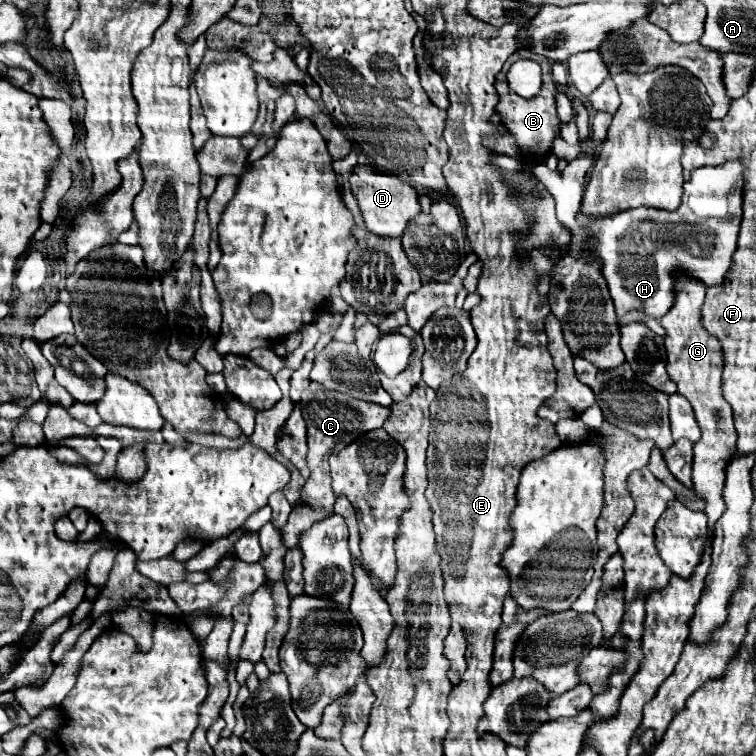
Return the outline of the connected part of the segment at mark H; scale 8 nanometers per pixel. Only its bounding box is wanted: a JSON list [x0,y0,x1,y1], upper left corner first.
[534,156,744,318]

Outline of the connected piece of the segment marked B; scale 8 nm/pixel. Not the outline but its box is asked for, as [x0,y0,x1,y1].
[496,50,560,164]

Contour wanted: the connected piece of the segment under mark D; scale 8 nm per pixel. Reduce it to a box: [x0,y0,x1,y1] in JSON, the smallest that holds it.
[350,166,420,238]

